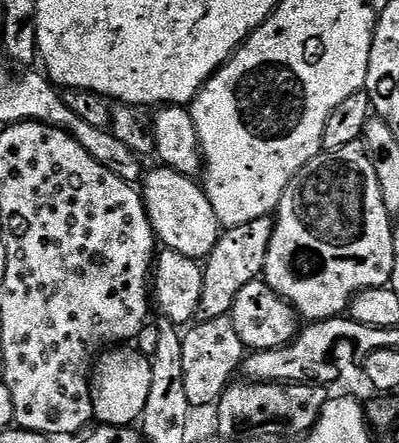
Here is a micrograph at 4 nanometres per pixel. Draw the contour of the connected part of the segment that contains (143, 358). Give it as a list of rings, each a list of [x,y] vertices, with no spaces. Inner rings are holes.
[[[118,345],[102,352],[94,361],[94,369],[90,377],[92,393],[92,409],[94,419],[108,427],[129,427],[137,424],[148,405],[148,395],[152,393],[152,359],[130,345]]]

